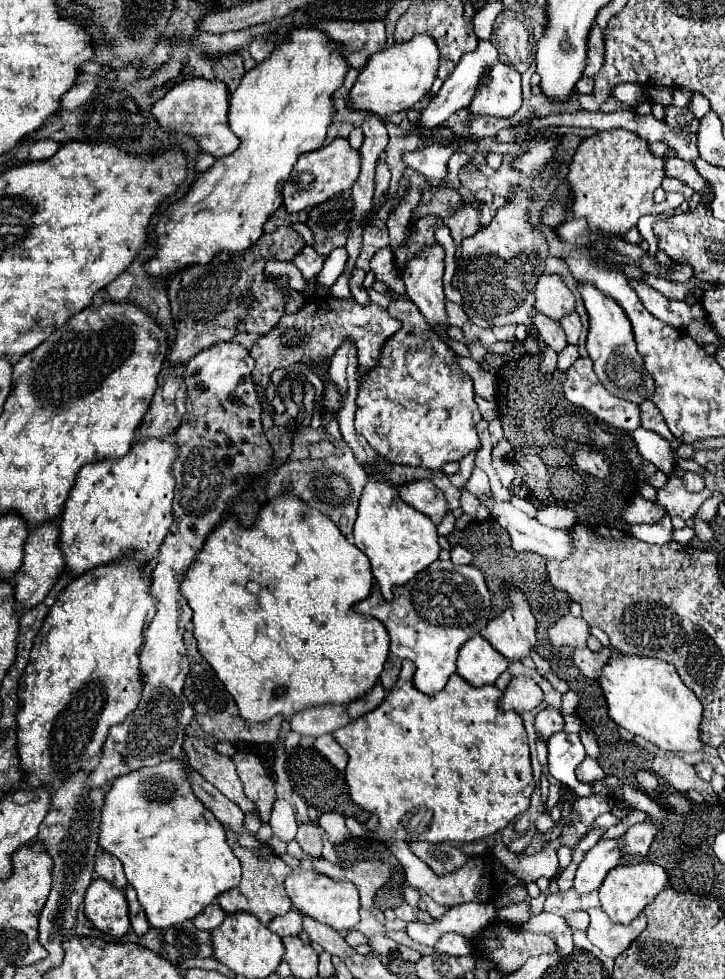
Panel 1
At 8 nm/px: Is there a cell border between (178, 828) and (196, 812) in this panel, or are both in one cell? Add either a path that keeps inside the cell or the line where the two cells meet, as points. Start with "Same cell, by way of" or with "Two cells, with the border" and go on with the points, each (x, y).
Same cell, by way of (183, 821)

